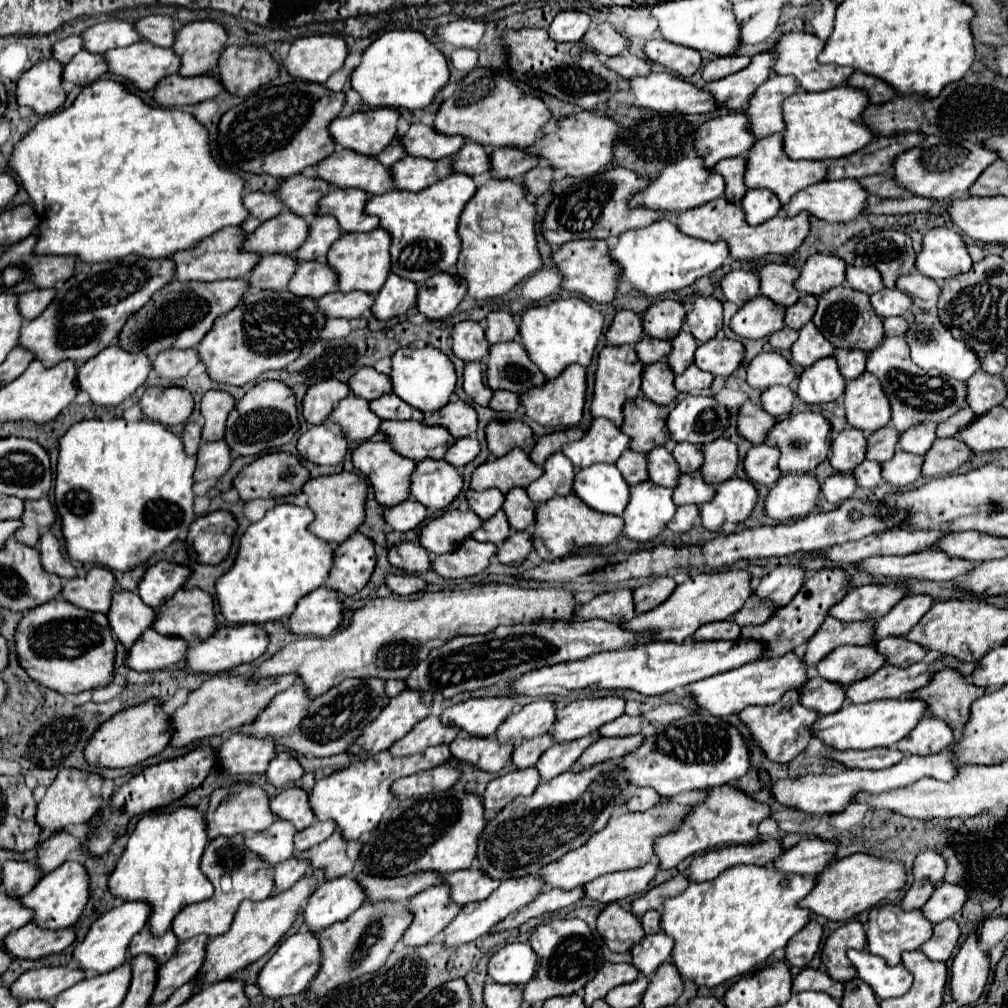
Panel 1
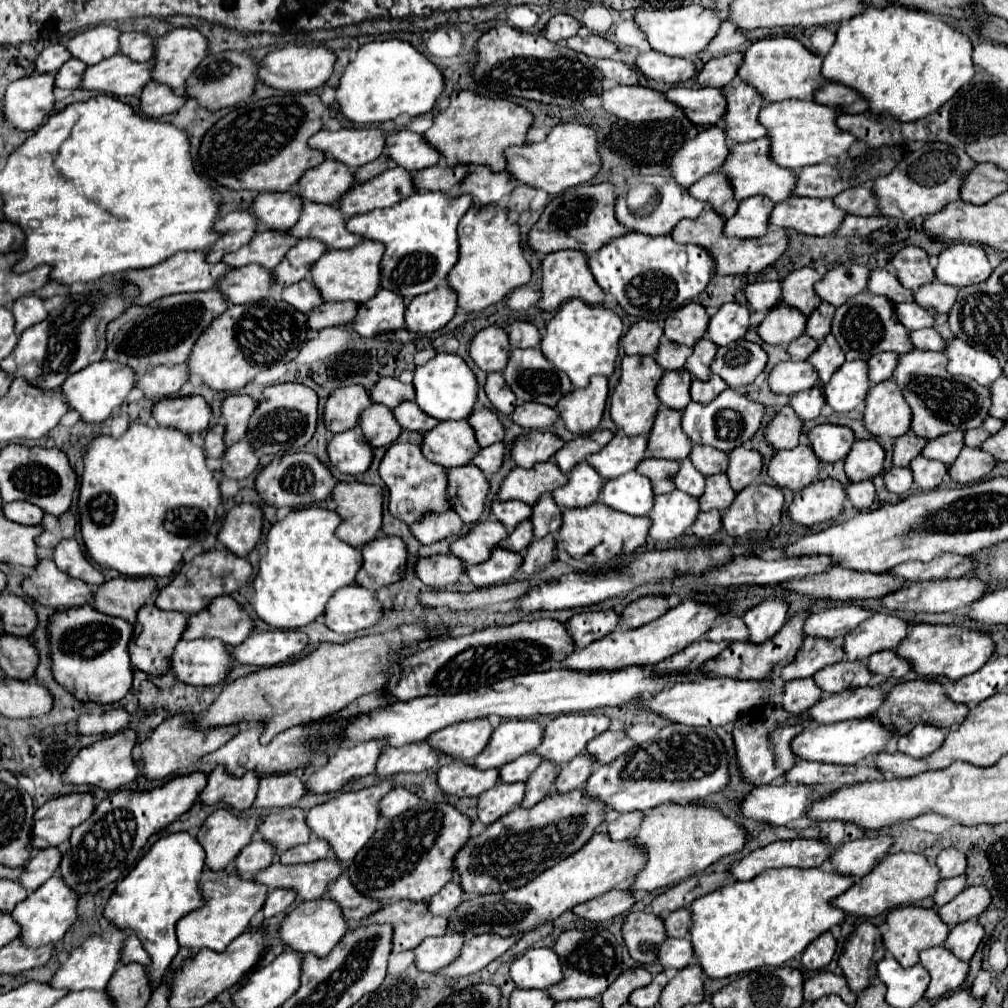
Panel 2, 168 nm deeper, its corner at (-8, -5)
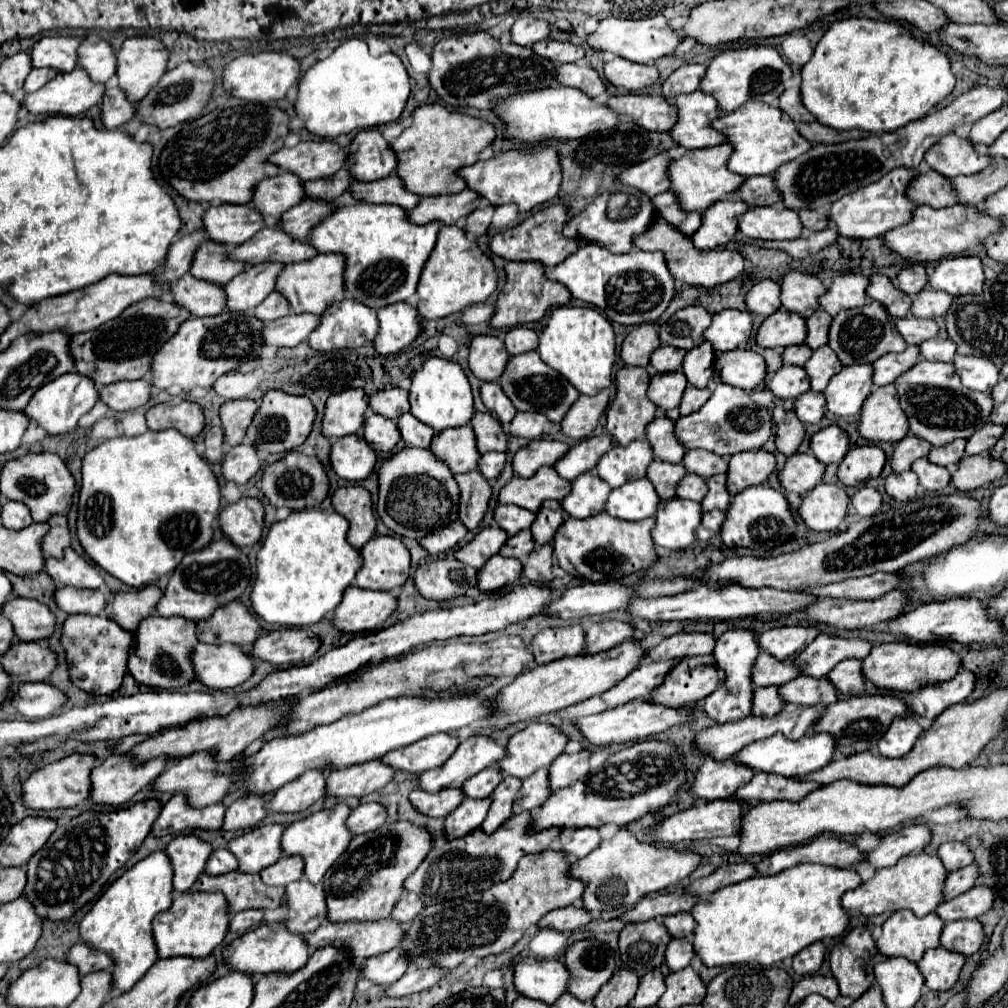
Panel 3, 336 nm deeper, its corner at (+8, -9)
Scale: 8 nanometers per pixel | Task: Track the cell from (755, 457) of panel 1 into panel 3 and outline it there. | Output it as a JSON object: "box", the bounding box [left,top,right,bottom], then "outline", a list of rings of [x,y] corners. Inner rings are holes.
{"box":[778,453,826,495],"outline":[[[796,453],[788,457],[786,467],[778,475],[778,481],[786,491],[806,495],[822,481],[824,471],[826,471],[826,465],[818,461],[812,453]]]}

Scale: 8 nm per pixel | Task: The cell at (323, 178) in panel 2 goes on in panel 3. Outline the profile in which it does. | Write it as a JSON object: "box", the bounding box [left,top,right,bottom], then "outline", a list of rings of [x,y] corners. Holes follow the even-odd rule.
{"box":[252,171,300,219],"outline":[[[282,171],[274,177],[262,179],[252,193],[252,201],[256,211],[264,217],[270,215],[278,219],[288,207],[294,207],[300,203],[300,179],[296,175],[288,175],[288,171]]]}

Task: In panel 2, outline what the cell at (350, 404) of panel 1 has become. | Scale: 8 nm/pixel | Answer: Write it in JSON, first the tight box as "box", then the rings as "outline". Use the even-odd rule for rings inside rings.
{"box":[358,403,400,447],"outline":[[[378,403],[360,413],[358,427],[362,429],[370,447],[392,445],[400,435],[400,425],[396,423],[396,419],[392,419],[392,411]]]}

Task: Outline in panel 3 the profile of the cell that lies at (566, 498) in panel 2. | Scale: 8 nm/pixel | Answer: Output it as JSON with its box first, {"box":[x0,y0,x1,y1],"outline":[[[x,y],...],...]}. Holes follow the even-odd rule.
{"box":[562,475,612,517],"outline":[[[580,475],[572,481],[572,493],[562,501],[562,507],[572,517],[592,517],[604,511],[612,487],[598,475]]]}

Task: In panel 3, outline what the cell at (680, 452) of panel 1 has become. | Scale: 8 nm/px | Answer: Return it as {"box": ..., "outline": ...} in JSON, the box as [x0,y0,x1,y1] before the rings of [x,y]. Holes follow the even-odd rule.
{"box":[684,449,728,477],"outline":[[[688,449],[684,455],[684,467],[688,473],[696,473],[700,477],[712,477],[716,473],[726,473],[728,471],[728,459],[704,451],[704,449]]]}

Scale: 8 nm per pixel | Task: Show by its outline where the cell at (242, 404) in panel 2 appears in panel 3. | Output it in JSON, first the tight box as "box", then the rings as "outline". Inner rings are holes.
{"box":[220,399,260,447],"outline":[[[252,399],[228,401],[220,407],[220,419],[222,419],[224,435],[226,435],[226,441],[224,441],[226,445],[234,447],[242,443],[242,439],[246,437],[246,429],[250,427],[258,407],[260,405]]]}

